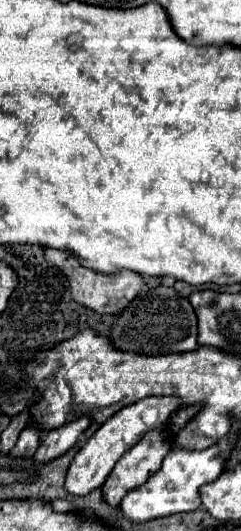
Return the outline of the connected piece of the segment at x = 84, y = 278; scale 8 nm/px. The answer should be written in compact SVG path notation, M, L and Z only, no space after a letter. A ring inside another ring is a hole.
M42 247L42 253L46 257L48 263L56 265L68 279L70 283L70 291L72 291L72 299L80 305L86 305L90 309L94 309L96 313L102 315L118 315L138 293L142 293L146 289L146 283L142 279L142 275L122 269L122 273L94 273L86 267L82 267L70 253L60 251L60 249L50 249L50 247Z

